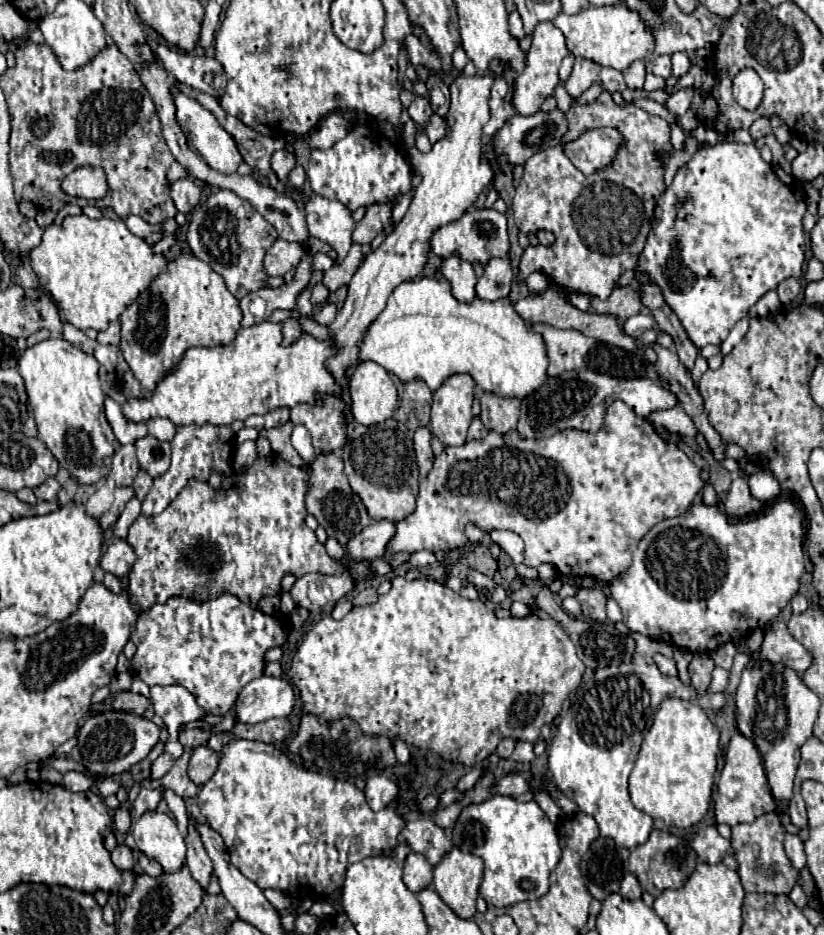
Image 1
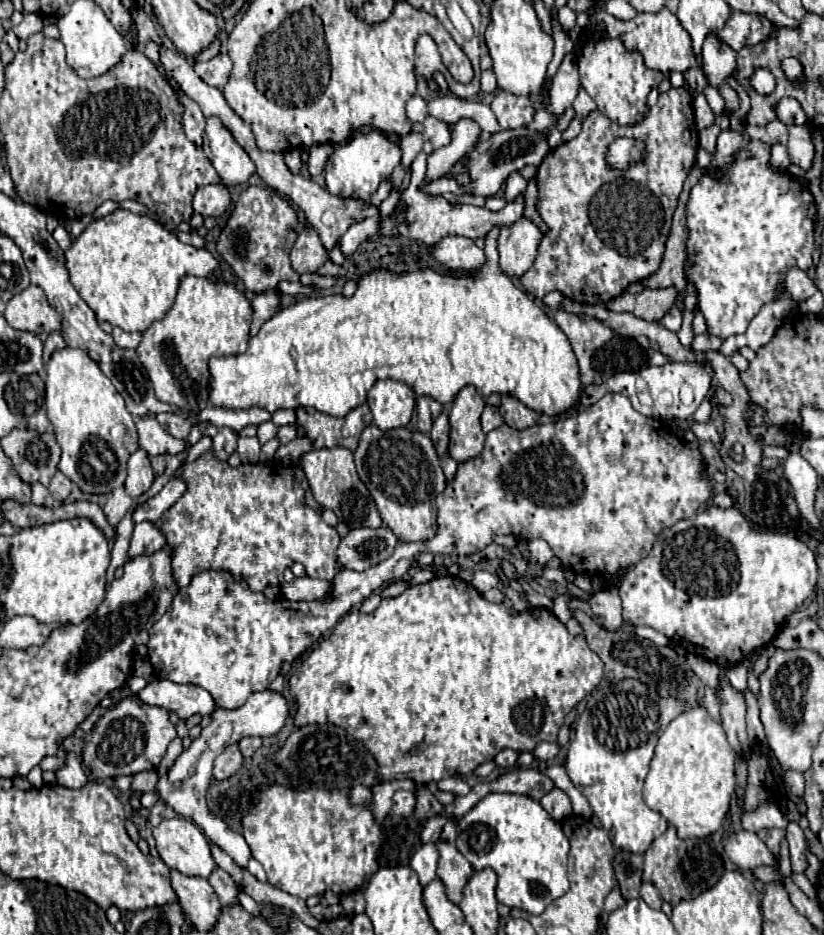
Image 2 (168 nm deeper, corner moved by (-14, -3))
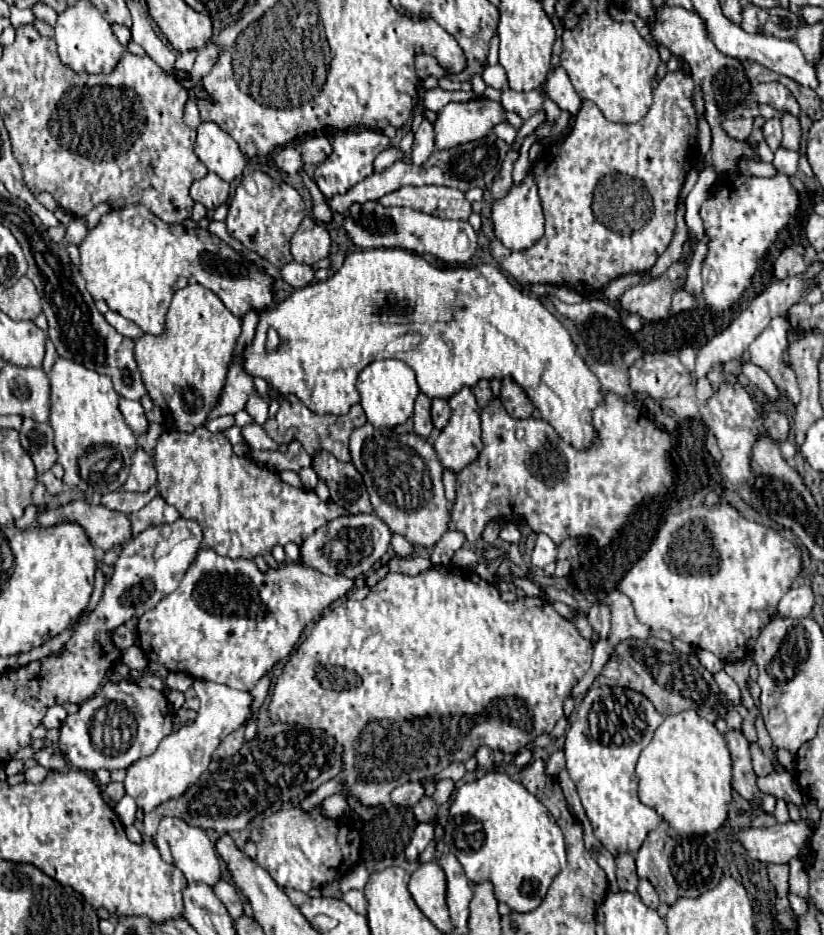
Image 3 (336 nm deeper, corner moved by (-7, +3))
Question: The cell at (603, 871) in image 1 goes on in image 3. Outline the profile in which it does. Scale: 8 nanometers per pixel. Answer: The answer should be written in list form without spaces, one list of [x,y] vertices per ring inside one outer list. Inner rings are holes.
[[[619,854],[615,858],[615,864],[617,864],[617,884],[621,890],[627,890],[627,892],[637,892],[637,870],[635,870],[635,858],[631,854]]]

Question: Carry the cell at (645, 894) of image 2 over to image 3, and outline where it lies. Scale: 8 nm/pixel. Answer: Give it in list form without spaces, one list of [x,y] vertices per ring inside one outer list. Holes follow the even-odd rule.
[[[639,880],[639,890],[637,890],[637,894],[641,896],[641,900],[643,900],[645,906],[657,910],[657,906],[659,906],[659,896],[657,896],[657,892],[655,892],[655,888],[651,886],[649,880]]]

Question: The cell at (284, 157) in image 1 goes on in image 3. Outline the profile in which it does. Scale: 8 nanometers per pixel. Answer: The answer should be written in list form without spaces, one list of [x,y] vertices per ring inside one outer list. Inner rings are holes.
[[[293,146],[281,148],[281,150],[275,154],[273,162],[275,162],[275,166],[277,166],[279,170],[283,170],[283,172],[287,172],[287,174],[297,174],[297,172],[301,170],[301,166],[303,166],[299,150],[293,148]]]

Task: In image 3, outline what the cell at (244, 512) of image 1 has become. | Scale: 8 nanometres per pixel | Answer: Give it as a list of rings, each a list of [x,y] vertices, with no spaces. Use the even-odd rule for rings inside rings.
[[[205,426],[197,428],[193,434],[183,432],[163,432],[155,446],[155,466],[159,474],[159,494],[165,498],[167,504],[175,506],[183,518],[195,518],[203,528],[203,542],[201,548],[211,548],[219,556],[229,558],[255,558],[257,554],[265,554],[275,544],[285,546],[287,542],[301,544],[307,536],[311,536],[319,526],[327,524],[333,518],[345,514],[345,508],[339,508],[333,500],[323,502],[313,490],[293,488],[281,482],[279,474],[263,470],[245,456],[235,456],[231,442],[225,438],[223,432],[209,432]]]

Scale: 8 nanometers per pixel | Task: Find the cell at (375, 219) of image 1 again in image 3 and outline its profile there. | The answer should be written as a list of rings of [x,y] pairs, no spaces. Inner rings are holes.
[[[483,96],[473,98],[469,102],[449,102],[443,110],[439,110],[437,120],[435,120],[435,148],[447,150],[457,144],[479,140],[479,138],[487,136],[493,130],[493,126],[497,126],[499,122],[505,122],[505,120],[515,130],[519,130],[523,126],[523,120],[519,116],[515,116],[515,112],[507,112],[499,102],[483,98]]]

